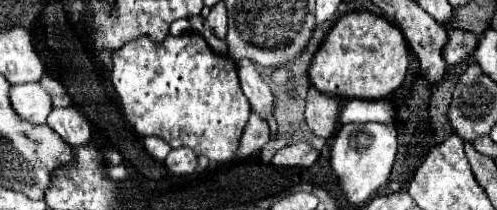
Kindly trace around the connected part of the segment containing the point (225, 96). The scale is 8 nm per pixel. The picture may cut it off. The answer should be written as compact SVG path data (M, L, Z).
M188 31L178 37L168 35L162 45L150 41L148 37L140 37L118 49L112 61L112 85L120 95L124 115L140 135L158 135L174 149L188 147L196 155L206 155L210 161L216 163L230 161L236 155L242 131L248 123L252 109L240 89L236 63L230 63L228 59L216 55L200 33Z

